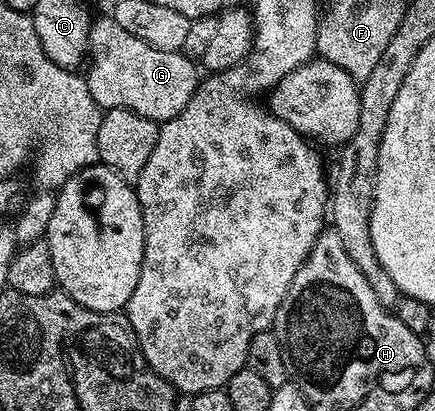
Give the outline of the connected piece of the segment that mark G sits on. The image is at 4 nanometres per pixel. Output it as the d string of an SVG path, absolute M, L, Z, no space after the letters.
M113 16L96 17L92 21L87 48L87 87L93 100L104 112L132 110L162 124L181 113L201 81L200 67L196 59L186 58L180 51L162 51L152 44L147 44L145 40L125 32Z

